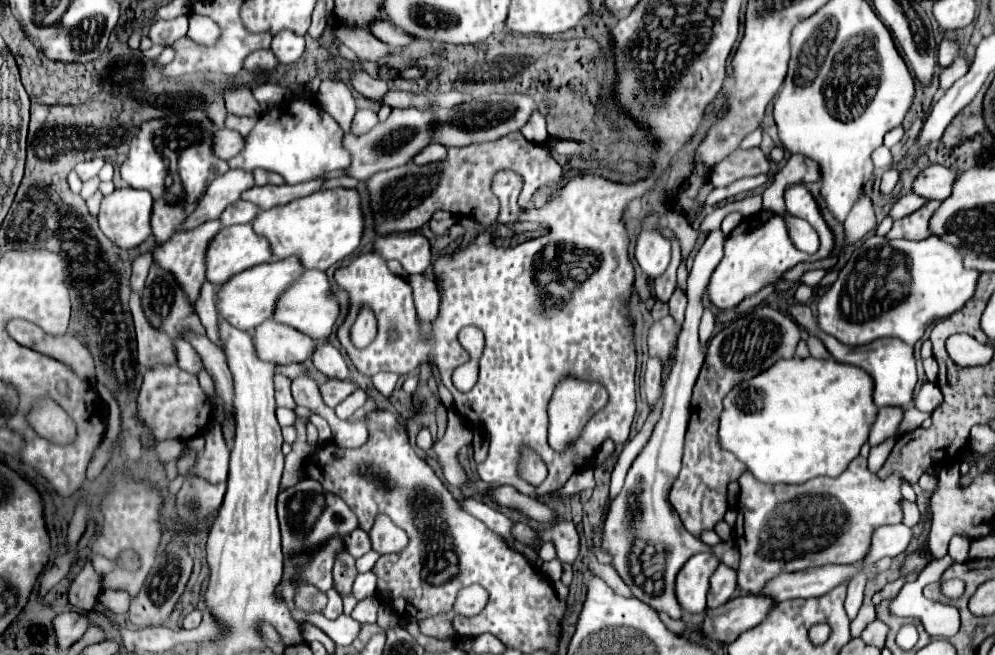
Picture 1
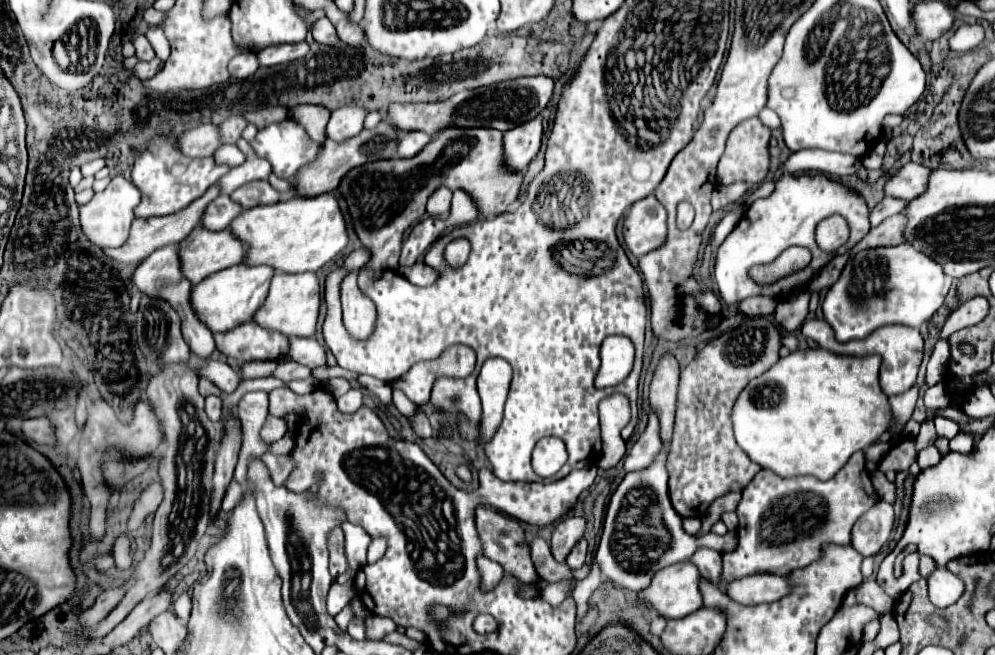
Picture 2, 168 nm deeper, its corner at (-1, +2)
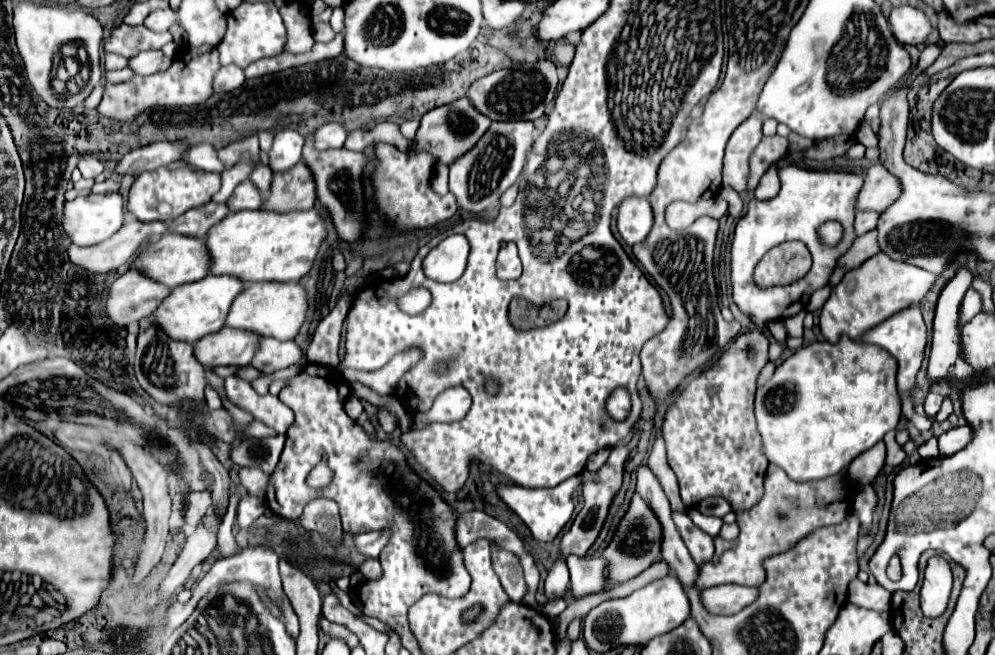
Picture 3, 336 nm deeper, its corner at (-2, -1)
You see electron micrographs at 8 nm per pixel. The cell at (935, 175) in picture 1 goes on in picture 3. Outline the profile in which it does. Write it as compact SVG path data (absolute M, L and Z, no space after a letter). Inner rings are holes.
M871 165L865 173L863 189L855 201L857 211L885 211L901 193L899 181L879 165Z

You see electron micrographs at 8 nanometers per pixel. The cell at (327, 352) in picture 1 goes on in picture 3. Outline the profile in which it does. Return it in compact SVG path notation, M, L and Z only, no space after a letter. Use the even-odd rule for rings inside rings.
M261 339L259 353L255 353L255 361L251 365L261 373L273 373L277 369L285 369L293 363L305 363L305 353L293 341L277 341L277 339Z

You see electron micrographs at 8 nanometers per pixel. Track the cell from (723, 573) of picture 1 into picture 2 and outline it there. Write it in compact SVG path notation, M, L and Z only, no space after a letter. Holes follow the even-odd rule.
M700 548L692 558L690 558L704 580L712 582L712 584L722 584L722 556L716 550L708 550L708 548Z

